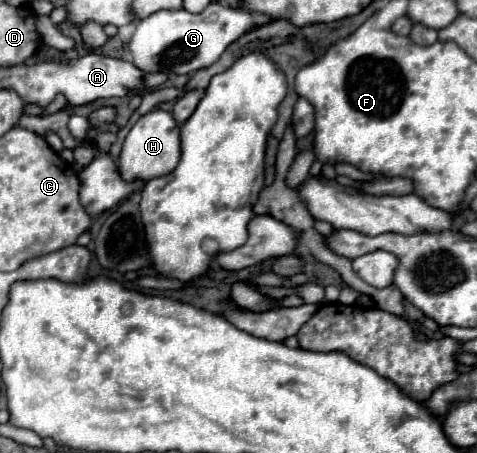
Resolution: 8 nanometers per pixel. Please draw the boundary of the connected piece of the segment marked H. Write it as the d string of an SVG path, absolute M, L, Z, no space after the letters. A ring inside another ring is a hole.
M152 110L148 114L144 114L128 132L124 144L122 144L122 152L118 158L118 170L120 176L126 182L148 182L152 178L160 178L170 174L178 160L180 160L180 138L178 138L178 124L174 122L170 112L164 110Z

